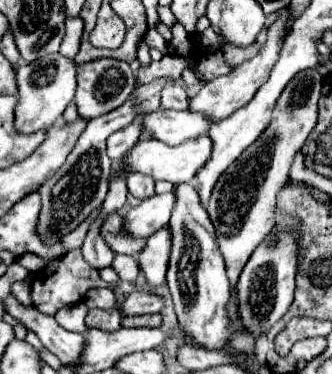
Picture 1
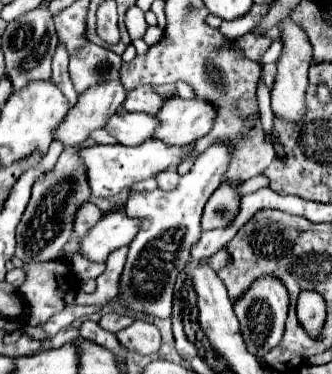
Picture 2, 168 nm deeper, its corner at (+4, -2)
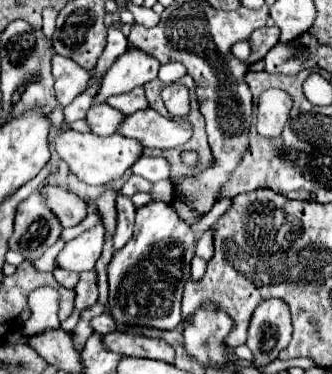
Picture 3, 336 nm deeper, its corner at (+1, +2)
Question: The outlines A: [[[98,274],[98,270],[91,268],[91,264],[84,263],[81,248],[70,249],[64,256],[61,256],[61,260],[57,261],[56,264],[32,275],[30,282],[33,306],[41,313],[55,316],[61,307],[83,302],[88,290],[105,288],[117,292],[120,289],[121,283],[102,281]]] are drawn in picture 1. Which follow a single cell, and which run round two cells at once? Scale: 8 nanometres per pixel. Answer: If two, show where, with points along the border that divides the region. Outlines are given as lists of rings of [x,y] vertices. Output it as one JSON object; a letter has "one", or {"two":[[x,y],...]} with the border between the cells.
{"A":"one"}

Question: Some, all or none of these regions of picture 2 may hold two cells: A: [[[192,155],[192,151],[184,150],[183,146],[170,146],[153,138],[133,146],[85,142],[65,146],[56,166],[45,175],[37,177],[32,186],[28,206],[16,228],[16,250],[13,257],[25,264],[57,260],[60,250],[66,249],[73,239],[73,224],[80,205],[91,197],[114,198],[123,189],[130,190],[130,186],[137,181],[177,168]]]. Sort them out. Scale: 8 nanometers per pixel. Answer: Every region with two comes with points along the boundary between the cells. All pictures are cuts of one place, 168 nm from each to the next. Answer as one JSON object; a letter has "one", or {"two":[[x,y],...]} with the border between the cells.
{"A":{"two":[[88,145],[83,146],[78,151],[78,155],[86,170],[86,180],[91,196]]}}

